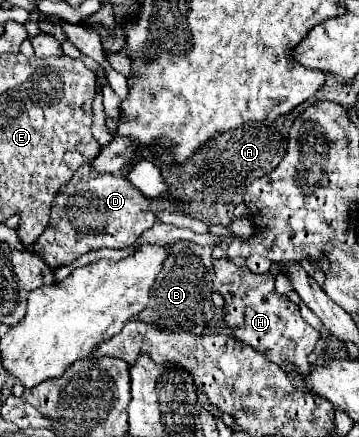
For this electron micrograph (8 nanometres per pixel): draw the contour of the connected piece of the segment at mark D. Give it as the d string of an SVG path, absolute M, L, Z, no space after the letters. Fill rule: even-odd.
M82 164L74 176L58 190L52 204L46 232L34 244L34 252L52 268L66 266L82 254L98 248L128 248L134 246L142 232L156 222L148 200L124 176L96 172L92 164Z

